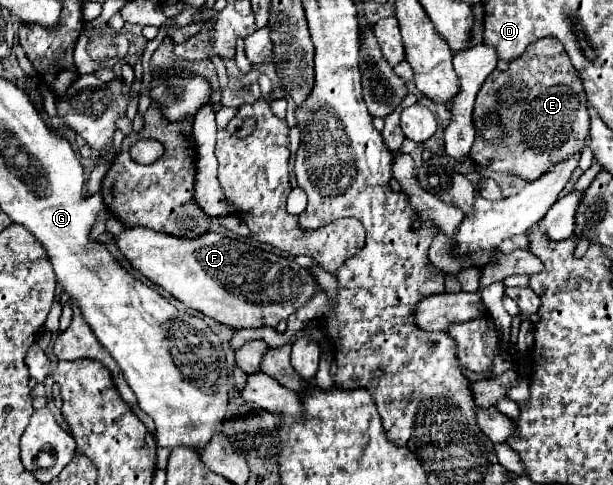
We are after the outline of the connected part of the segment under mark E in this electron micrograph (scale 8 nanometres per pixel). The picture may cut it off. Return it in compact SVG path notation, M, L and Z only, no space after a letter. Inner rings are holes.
M556 38L538 40L528 46L526 54L512 60L506 72L494 70L478 92L474 122L478 122L478 128L470 158L482 168L516 174L524 180L540 178L548 166L568 158L572 150L580 150L586 144L590 128L588 100L582 80L572 66L562 42ZM490 112L500 112L502 124L510 138L500 142L486 142L482 138L480 130L484 116Z

